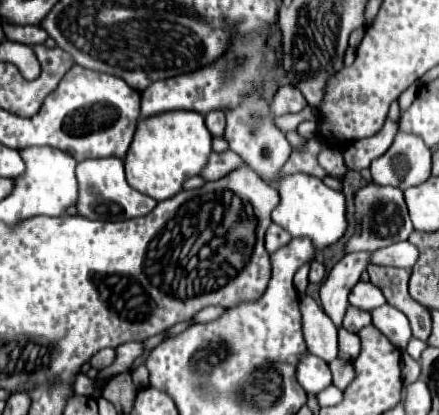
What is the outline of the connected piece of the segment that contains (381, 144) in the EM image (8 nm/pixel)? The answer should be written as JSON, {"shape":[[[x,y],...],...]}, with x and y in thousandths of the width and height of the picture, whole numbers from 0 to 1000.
{"shape":[[[895,248],[891,267],[882,277],[882,292],[877,292],[872,311],[859,325],[836,330],[836,335],[804,340],[804,345],[795,345],[781,359],[786,398],[795,407],[822,412],[822,407],[841,402],[850,383],[868,378],[891,354],[891,345],[900,335],[900,320],[904,320],[904,282],[909,282],[909,263],[904,263],[904,248]]]}

